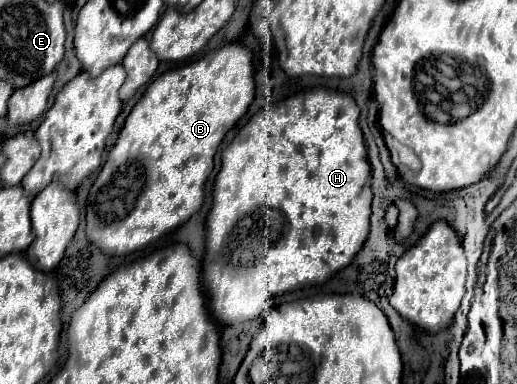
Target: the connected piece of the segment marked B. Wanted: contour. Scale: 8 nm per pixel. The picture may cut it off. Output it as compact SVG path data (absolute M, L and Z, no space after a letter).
M238 43L219 47L198 61L186 63L156 77L126 117L118 143L108 153L108 159L90 189L86 213L88 239L108 255L122 255L138 251L170 229L186 223L202 207L204 183L212 171L218 145L236 125L236 121L248 111L252 99L252 55L244 45Z

